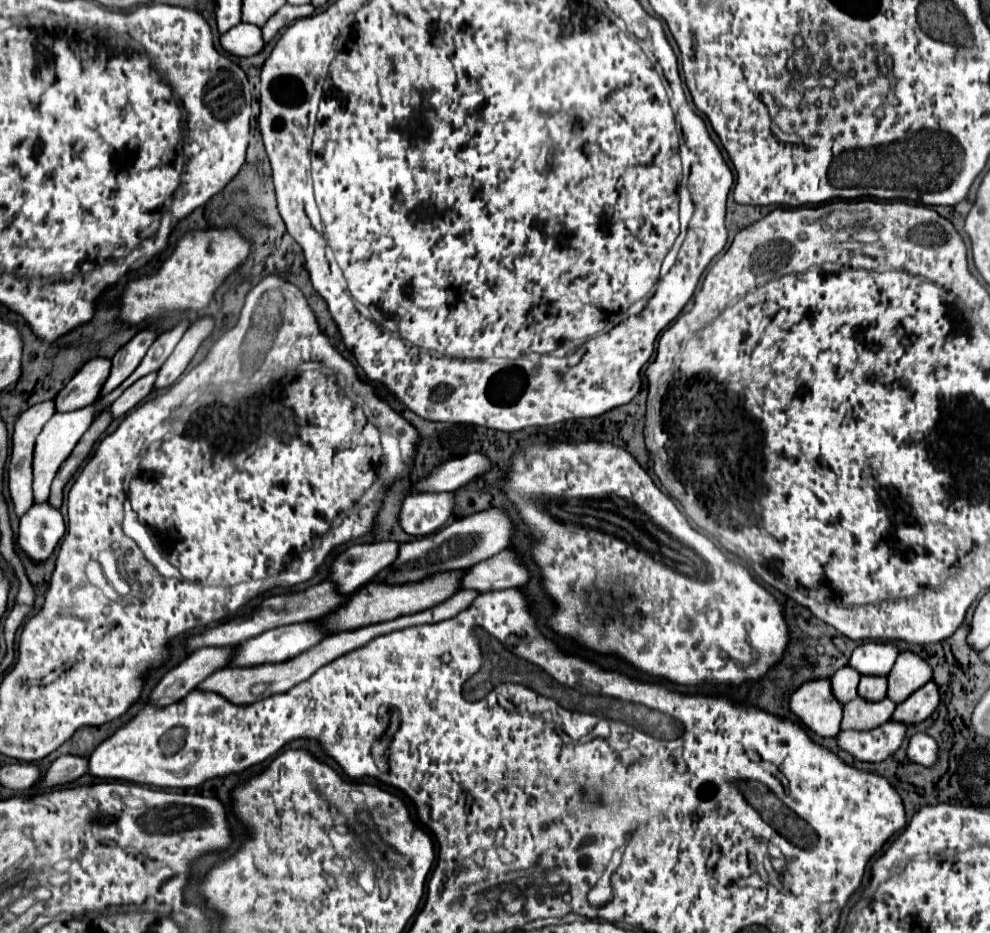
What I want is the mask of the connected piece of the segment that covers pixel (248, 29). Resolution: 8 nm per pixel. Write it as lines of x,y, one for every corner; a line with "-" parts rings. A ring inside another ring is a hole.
238,24
226,34
222,34
220,44
226,52
234,56
254,56
264,48
264,38
262,30
252,24

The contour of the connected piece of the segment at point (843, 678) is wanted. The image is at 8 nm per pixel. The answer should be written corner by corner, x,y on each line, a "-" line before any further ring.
844,666
832,676
832,690
836,698
840,698
840,702
846,704
852,698
856,698
858,682
860,682
860,674
852,666

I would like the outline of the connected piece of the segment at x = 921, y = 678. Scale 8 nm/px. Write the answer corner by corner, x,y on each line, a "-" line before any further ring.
904,650
888,674
888,698
900,704
928,680
932,680
930,664
916,652

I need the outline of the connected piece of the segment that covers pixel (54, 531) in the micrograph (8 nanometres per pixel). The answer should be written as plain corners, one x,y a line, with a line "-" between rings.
50,502
32,504
20,518
18,546
34,560
46,560
64,534
64,520
60,510

